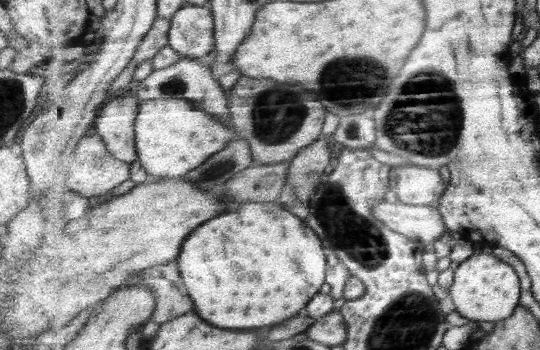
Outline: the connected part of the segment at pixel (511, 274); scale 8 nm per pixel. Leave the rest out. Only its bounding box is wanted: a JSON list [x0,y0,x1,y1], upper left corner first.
[449,250,522,323]

